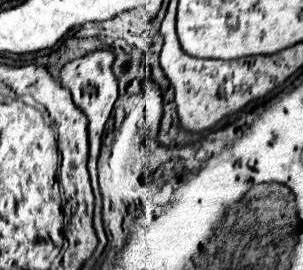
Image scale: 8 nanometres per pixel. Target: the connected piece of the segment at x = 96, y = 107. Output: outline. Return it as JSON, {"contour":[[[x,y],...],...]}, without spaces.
{"contour":[[[94,51],[94,53],[88,53],[86,57],[80,57],[80,59],[66,63],[60,69],[60,83],[66,89],[70,89],[76,107],[82,109],[84,115],[88,117],[88,139],[90,139],[88,169],[96,167],[96,159],[98,159],[100,143],[102,143],[102,131],[104,131],[104,125],[112,113],[112,105],[118,97],[118,83],[116,83],[116,77],[112,73],[112,63],[114,63],[112,51]]]}

